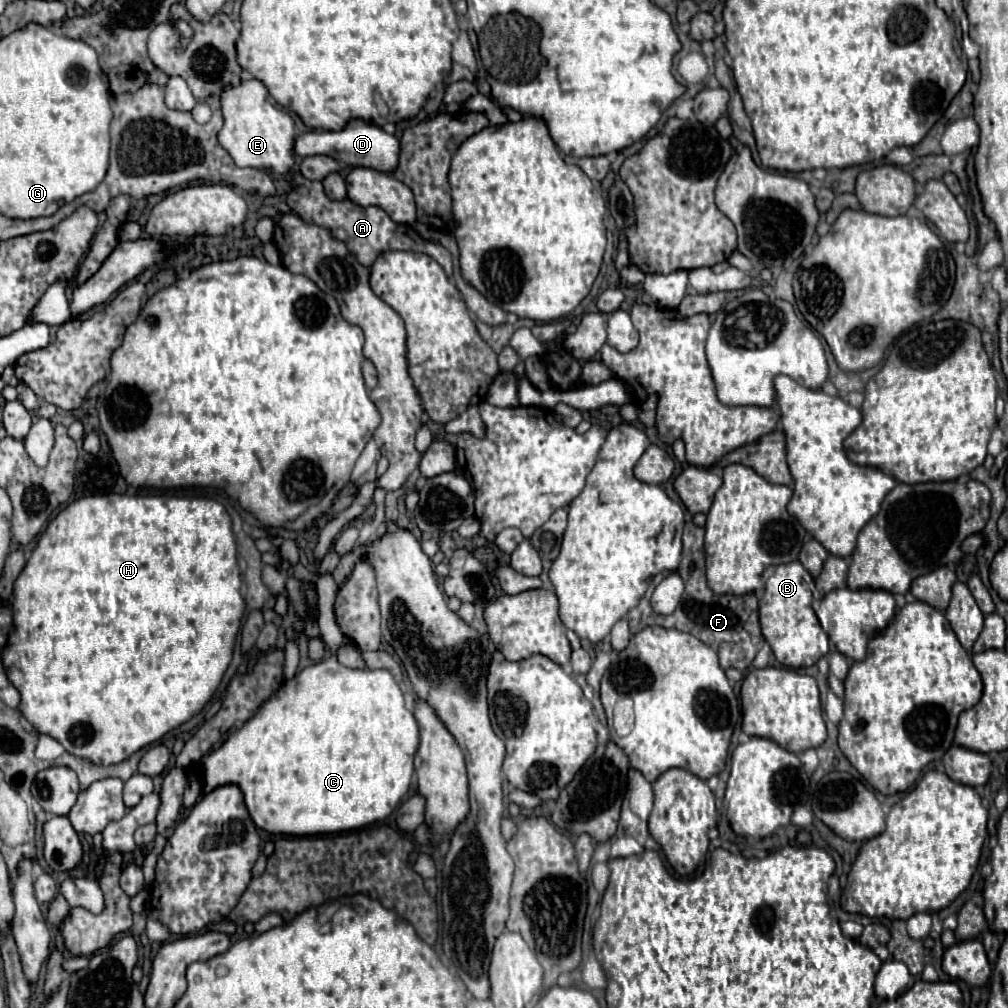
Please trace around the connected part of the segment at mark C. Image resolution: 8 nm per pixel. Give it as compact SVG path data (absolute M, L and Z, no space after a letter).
M335 656L321 660L317 664L311 664L303 668L295 678L285 682L279 692L271 696L269 702L265 702L259 712L247 720L239 730L235 730L229 740L217 748L215 752L207 754L203 758L203 770L205 770L205 792L223 786L223 784L237 784L241 786L245 794L245 806L253 818L253 822L273 834L293 834L293 836L309 836L309 834L333 834L333 832L345 832L345 830L355 830L363 828L367 824L385 820L401 802L401 798L407 794L411 776L413 776L413 754L417 752L417 742L419 742L419 728L415 722L415 716L411 710L405 706L403 692L395 678L389 674L389 670L370 670L365 664L365 670L353 670L345 668L337 662Z

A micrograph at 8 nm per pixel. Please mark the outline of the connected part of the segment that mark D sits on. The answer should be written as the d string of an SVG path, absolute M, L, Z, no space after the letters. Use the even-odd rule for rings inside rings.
M351 120L339 132L305 132L295 142L295 152L299 156L315 156L325 154L337 158L349 166L365 166L381 172L393 172L397 168L397 154L399 154L399 140L387 132L383 132L375 124L367 124L363 120Z

